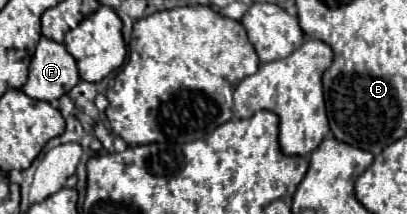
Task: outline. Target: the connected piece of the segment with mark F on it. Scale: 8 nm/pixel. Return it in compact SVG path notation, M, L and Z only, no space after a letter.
M41 37L29 65L29 79L21 87L31 99L53 101L79 83L75 59L63 43Z

